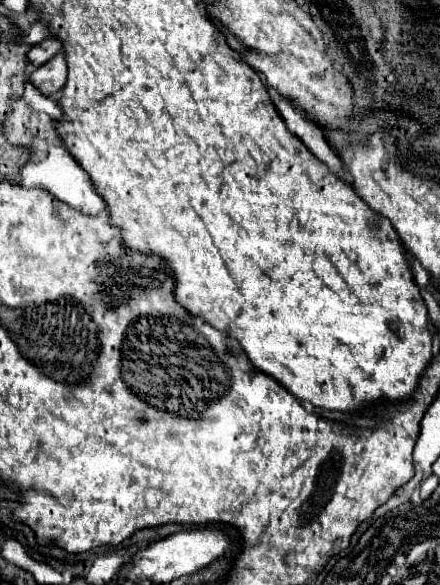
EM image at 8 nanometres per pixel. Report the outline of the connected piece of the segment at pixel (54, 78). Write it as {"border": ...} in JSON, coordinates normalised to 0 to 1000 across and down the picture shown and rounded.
{"border":[[[134,89],[107,109],[80,116],[80,123],[66,130],[66,140],[102,164],[120,164],[125,157],[134,157],[148,137],[152,137],[152,109],[143,89]]]}

